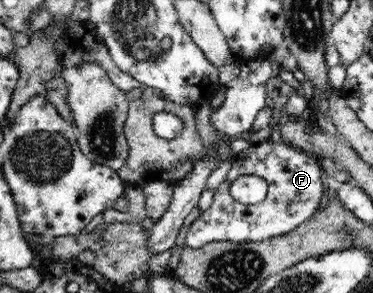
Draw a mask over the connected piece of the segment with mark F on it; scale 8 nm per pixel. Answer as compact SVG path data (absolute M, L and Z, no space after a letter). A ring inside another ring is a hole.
M276 137L251 144L233 159L223 183L214 190L212 205L190 225L186 232L188 247L202 247L210 241L233 243L260 242L292 232L317 214L320 198L324 198L324 172L315 155L286 144ZM242 175L256 175L268 183L268 194L259 204L242 204L234 200L229 186Z

